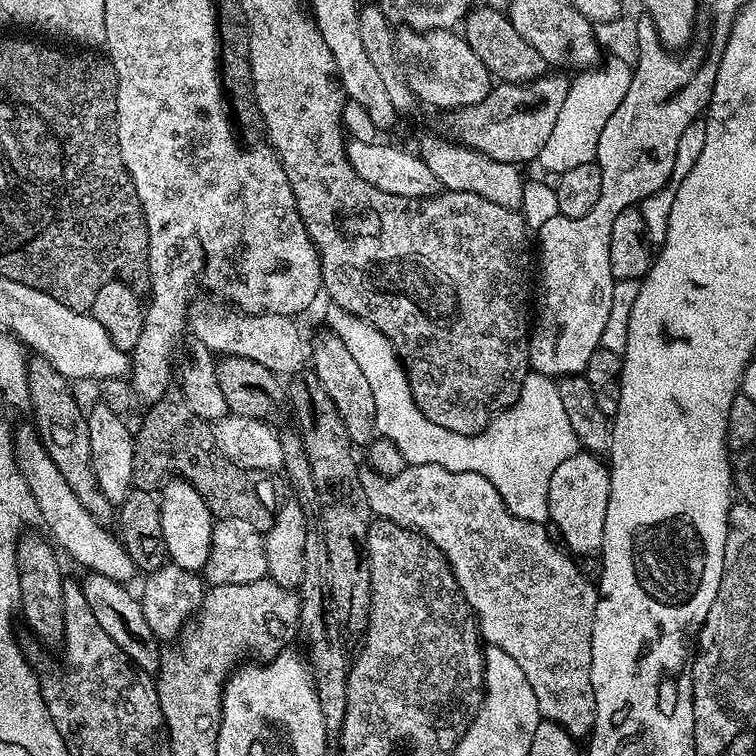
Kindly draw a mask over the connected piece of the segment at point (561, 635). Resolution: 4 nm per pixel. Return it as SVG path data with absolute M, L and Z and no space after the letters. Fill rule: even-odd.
M420 463L407 465L393 478L366 470L360 480L375 517L419 532L447 558L460 593L472 607L483 643L506 650L506 654L526 670L526 682L530 682L538 698L541 717L564 728L573 738L587 737L596 713L590 662L598 588L585 578L579 563L555 539L548 537L544 524L526 522L514 515L495 486L480 474L450 471L436 463Z

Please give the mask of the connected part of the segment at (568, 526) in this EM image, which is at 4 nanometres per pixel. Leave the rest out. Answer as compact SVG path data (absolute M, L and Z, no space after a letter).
M578 450L550 478L548 520L556 523L563 547L572 554L596 554L604 547L606 506L610 502L609 465L599 455Z

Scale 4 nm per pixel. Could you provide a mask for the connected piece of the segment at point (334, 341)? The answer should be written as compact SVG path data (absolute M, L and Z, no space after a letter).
M324 330L316 341L311 341L310 368L341 416L353 445L370 443L372 436L377 435L374 393L370 390L370 381L366 378L366 374L362 374L362 370L358 367L354 354L350 354L350 350L342 346L342 338L335 336L331 330Z

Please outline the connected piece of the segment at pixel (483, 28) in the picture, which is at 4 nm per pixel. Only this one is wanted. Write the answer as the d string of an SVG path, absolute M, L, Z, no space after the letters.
M476 6L469 11L462 21L462 35L470 50L482 58L486 70L492 73L497 81L505 84L526 84L543 76L549 71L550 65L544 61L542 54L514 30L507 15L499 8Z

